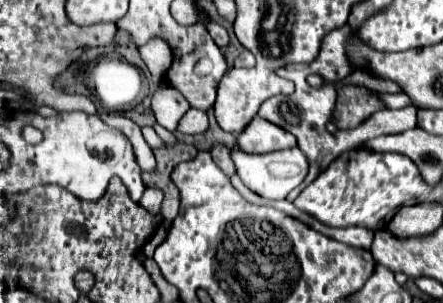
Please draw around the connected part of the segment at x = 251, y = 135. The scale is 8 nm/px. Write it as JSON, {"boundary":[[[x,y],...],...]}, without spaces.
{"boundary":[[[253,117],[251,125],[237,137],[241,151],[245,153],[271,153],[281,149],[293,149],[297,145],[295,137],[281,127],[265,121],[263,117]]]}

